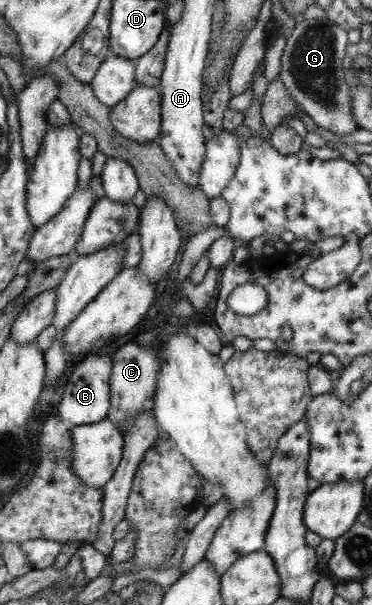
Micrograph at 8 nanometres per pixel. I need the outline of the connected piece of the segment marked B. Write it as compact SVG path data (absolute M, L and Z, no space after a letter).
M101 352L88 353L87 357L73 369L59 401L58 416L68 426L91 425L105 419L109 409L109 373L111 358Z

